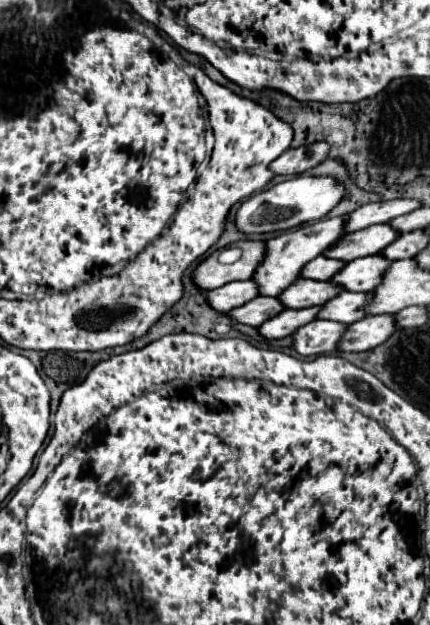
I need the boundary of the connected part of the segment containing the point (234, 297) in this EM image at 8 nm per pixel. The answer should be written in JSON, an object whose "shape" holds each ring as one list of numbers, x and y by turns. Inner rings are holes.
{"shape":[[240,280,240,282,230,282,216,290,210,290,208,304,218,312,230,312,250,302,256,296,258,296,258,284,254,280]]}

